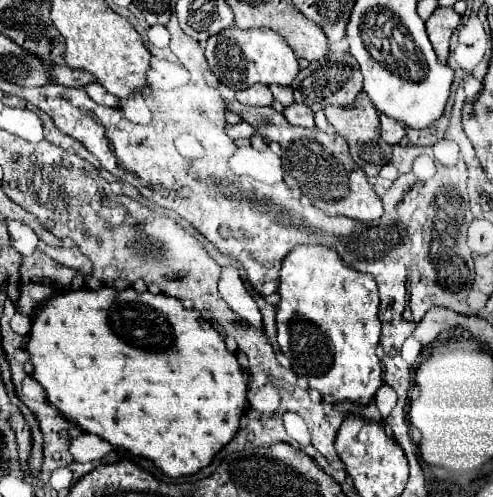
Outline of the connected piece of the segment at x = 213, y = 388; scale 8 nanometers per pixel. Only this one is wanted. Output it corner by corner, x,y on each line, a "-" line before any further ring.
101,286
97,290
79,288
79,290
65,290
65,292
53,294
49,300
45,300
37,306
25,350
29,352
29,356
31,356
29,362
33,364
31,376
43,386
43,390
47,394
47,402
51,406
55,406
65,418
75,420
85,432
93,432
93,434
101,436
103,440
107,440
109,444
123,448
135,456
153,460
157,464
157,468
163,470
165,474
169,474
171,478
189,476
189,474
199,472
203,466
207,466
213,460
213,456
227,442
231,442
231,438
235,436
235,432
239,428
239,418
241,418
243,410
247,408
247,376
243,374
235,354
227,352
223,336
207,320
203,320
203,316
197,310
185,308
181,300
165,296
165,294
137,292
133,288
125,288
119,292
113,286

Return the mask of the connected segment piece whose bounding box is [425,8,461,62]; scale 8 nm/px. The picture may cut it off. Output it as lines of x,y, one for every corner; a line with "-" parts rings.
437,8
429,20
425,22
429,40
433,44
433,50
437,58
443,62
449,54
449,38
455,32
455,28
461,24
461,16
455,14
453,8

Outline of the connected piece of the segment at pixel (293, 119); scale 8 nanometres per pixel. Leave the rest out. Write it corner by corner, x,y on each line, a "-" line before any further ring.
291,104
291,106
287,106
283,110
283,116
293,126
305,126
305,128
313,128
315,126
313,112
307,106
303,106
303,104

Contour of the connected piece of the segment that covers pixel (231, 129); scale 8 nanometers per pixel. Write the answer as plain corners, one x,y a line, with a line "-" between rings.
245,122
235,125
228,124
225,130
233,140
237,140
237,138
249,138
249,136
255,134
255,128
251,128
251,126
245,124

